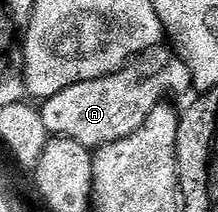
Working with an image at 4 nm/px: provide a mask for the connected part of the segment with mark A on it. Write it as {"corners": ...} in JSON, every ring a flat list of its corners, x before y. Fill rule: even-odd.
{"corners":[[162,44,145,50,138,58,133,58,114,74,108,74,95,80,83,80,71,84,71,88,63,88,63,92,55,92,55,96,44,99,39,109,43,116,43,128,47,128,50,136,75,140,90,148,105,146,115,140,123,140,131,136,151,116,155,107,162,105,168,94,190,93,193,77,189,75,187,64,168,45]]}

